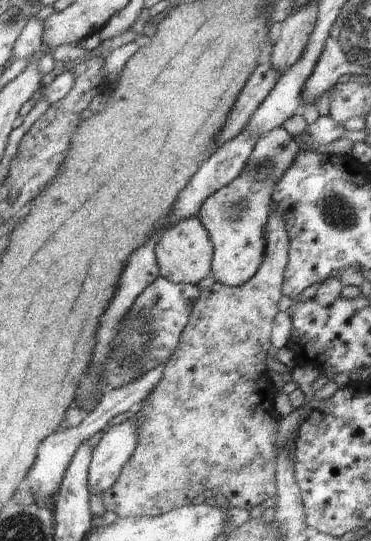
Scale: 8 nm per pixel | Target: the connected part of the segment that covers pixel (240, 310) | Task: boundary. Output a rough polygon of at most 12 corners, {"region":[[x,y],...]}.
{"region":[[290,263],[202,291],[106,510],[278,495],[265,360]]}

